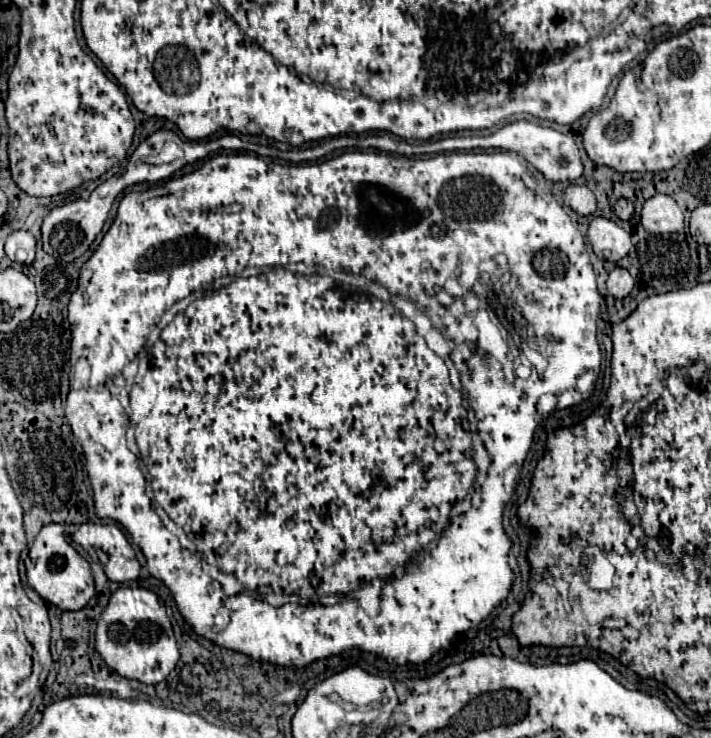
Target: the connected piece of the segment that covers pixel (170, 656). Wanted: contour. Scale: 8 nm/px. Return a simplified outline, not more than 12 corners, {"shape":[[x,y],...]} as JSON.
{"shape":[[121,587],[95,649],[121,677],[161,683],[179,661],[165,605]]}

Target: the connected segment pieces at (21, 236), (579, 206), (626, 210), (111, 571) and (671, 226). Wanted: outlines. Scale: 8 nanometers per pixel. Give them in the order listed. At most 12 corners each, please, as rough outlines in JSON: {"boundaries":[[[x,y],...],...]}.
{"boundaries":[[[13,231],[5,241],[5,255],[19,265],[31,265],[35,237]],[[569,185],[563,201],[577,215],[591,215],[595,195],[585,185]],[[619,199],[613,211],[621,221],[633,217],[633,203]],[[83,523],[73,535],[95,551],[111,581],[139,577],[135,551],[117,525]],[[653,195],[641,211],[647,233],[683,231],[683,213],[669,195]]]}

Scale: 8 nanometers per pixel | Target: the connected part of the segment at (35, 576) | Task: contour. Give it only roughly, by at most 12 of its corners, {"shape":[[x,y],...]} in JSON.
{"shape":[[45,525],[29,549],[27,583],[63,611],[95,593],[89,563]]}

